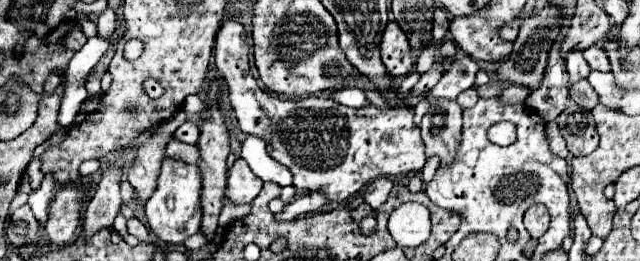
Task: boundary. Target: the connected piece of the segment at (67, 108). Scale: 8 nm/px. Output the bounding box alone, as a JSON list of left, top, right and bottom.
[58,37,112,131]

